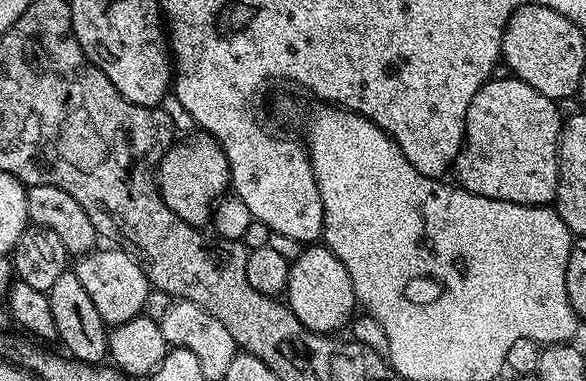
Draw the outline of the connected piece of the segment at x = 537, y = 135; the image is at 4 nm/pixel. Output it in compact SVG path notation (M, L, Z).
M492 77L473 96L469 103L469 112L465 116L463 146L455 158L453 174L456 174L458 185L477 196L493 200L505 200L522 206L546 206L554 203L558 188L558 150L559 133L564 119L559 116L556 99L537 92L519 78Z

